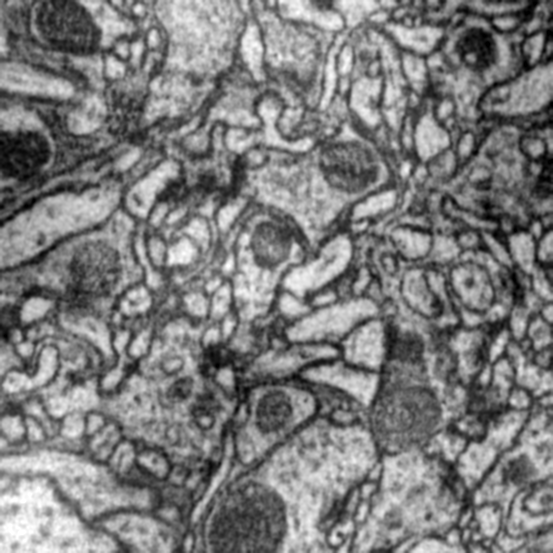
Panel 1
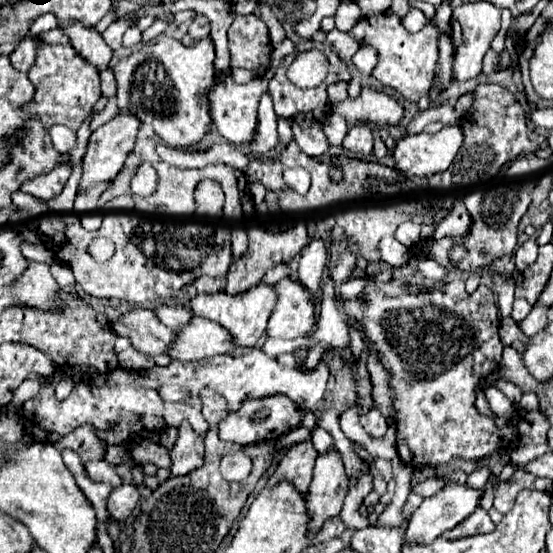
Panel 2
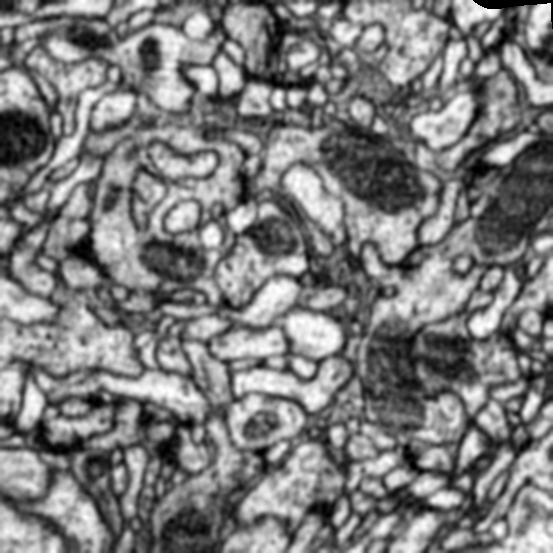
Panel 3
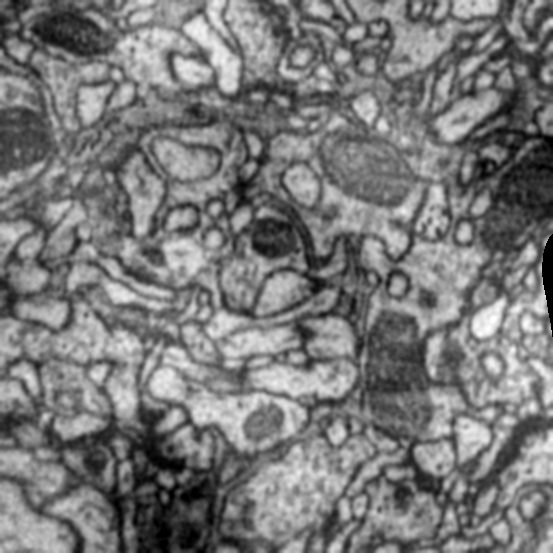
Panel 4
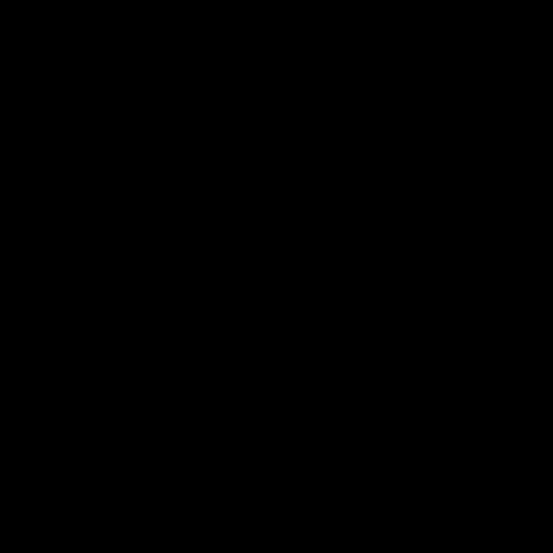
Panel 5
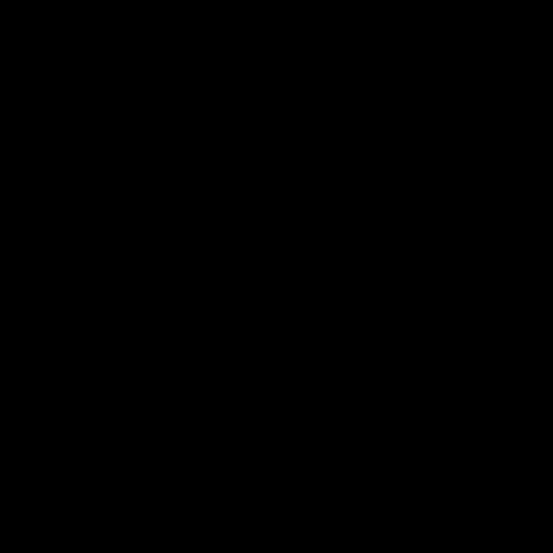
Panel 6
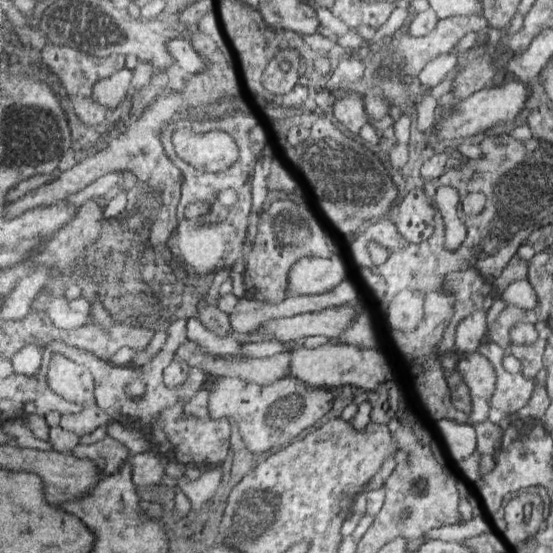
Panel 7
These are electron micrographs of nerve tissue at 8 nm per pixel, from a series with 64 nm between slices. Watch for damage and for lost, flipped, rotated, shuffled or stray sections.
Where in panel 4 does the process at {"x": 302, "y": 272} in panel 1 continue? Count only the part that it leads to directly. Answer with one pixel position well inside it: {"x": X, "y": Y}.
{"x": 287, "y": 289}

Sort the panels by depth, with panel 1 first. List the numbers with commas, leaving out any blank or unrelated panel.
1, 7, 4, 3, 2

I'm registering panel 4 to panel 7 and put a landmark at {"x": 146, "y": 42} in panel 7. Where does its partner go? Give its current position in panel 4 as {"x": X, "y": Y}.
{"x": 133, "y": 48}

